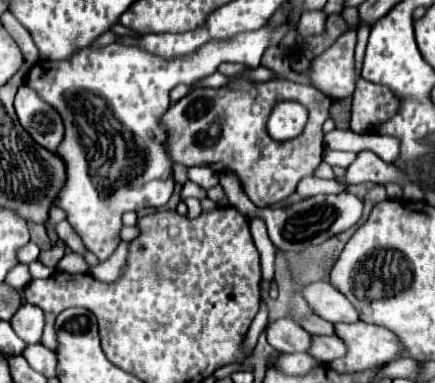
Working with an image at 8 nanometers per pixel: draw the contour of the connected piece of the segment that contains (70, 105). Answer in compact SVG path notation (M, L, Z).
M288 22L280 26L266 24L252 34L240 34L240 38L232 38L232 42L214 42L212 46L204 46L204 50L200 50L200 54L196 54L192 62L160 62L158 58L152 58L152 54L144 54L144 50L136 50L134 46L120 46L114 42L98 50L84 48L76 52L72 60L42 60L34 64L34 68L28 72L26 84L34 86L34 90L60 112L66 126L64 142L56 152L64 154L64 162L68 162L68 182L64 192L60 192L60 198L56 198L56 206L66 210L66 220L80 234L86 248L98 256L100 262L108 260L120 244L124 212L146 206L160 208L172 196L172 162L168 162L168 156L164 154L164 128L160 126L160 116L170 106L168 92L178 84L194 84L196 80L214 74L218 64L222 62L240 62L248 68L260 66L264 50L278 46L290 30L292 26Z

